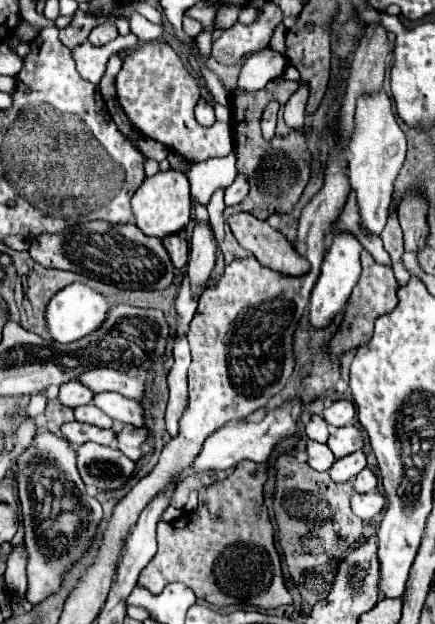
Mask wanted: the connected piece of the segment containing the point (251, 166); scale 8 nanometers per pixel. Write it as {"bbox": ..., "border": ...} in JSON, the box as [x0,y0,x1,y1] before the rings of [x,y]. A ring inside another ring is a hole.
{"bbox":[206,55,312,219],"border":[[[210,55],[206,59],[206,67],[220,77],[220,81],[224,83],[224,87],[230,95],[230,107],[232,107],[230,127],[232,127],[232,135],[234,135],[234,153],[236,153],[236,159],[238,159],[236,169],[250,183],[248,197],[240,205],[226,207],[224,213],[222,213],[224,219],[228,219],[232,213],[238,213],[238,211],[248,211],[258,219],[268,219],[272,213],[280,213],[280,215],[290,213],[294,209],[294,205],[298,203],[304,187],[310,181],[312,155],[310,155],[310,149],[308,149],[308,139],[304,135],[304,129],[294,129],[294,127],[288,127],[284,123],[282,109],[280,109],[276,135],[270,141],[266,141],[262,137],[262,131],[260,131],[260,117],[262,117],[262,109],[266,107],[268,101],[278,101],[280,105],[286,105],[290,95],[298,91],[300,83],[276,77],[264,89],[250,93],[250,91],[240,91],[238,85],[236,85],[242,63],[236,63],[236,67],[228,67],[228,65],[216,63]]]}

